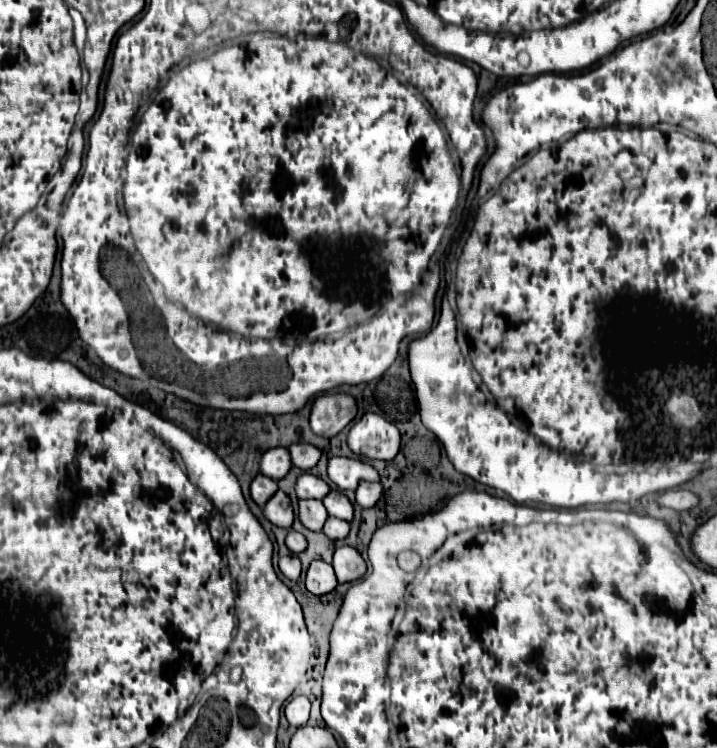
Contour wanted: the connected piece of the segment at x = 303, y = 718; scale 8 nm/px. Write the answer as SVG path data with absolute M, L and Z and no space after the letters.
M302 695L292 697L292 699L288 701L284 713L286 713L286 719L288 719L290 725L294 725L294 727L306 725L308 713L310 713L310 701L308 701L308 697L302 697Z

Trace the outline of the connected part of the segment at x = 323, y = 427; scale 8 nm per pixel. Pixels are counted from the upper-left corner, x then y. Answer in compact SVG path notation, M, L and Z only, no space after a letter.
M322 395L314 401L310 427L320 437L338 435L356 417L356 401L350 395Z

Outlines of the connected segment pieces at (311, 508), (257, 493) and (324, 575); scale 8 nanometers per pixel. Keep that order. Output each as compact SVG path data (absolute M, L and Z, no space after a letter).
M314 499L298 501L298 519L306 529L322 531L326 517L328 517L328 513L326 513L326 507L322 505L322 501L314 501Z
M256 475L254 481L252 481L252 485L250 485L250 495L252 495L254 503L262 507L276 493L276 489L278 487L276 487L274 479L268 479L264 475Z
M312 561L306 573L306 589L314 595L326 595L338 585L334 569L330 563Z

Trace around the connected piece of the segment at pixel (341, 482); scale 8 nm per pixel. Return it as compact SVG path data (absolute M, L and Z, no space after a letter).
M332 457L328 461L328 477L336 483L338 489L356 489L358 481L378 481L378 473L372 465L350 459L350 457Z

